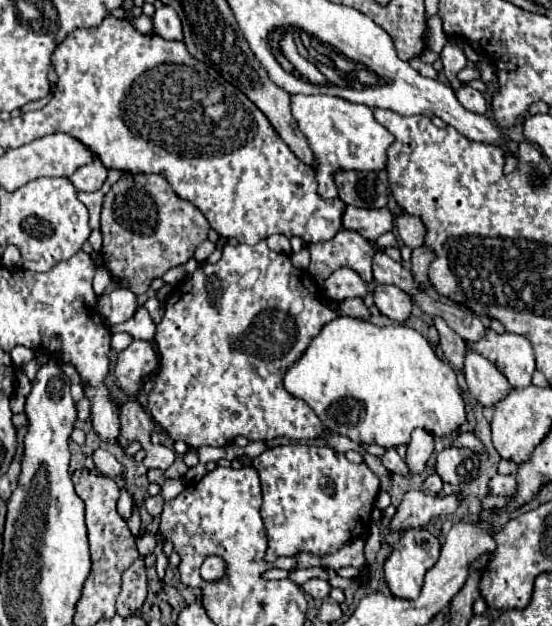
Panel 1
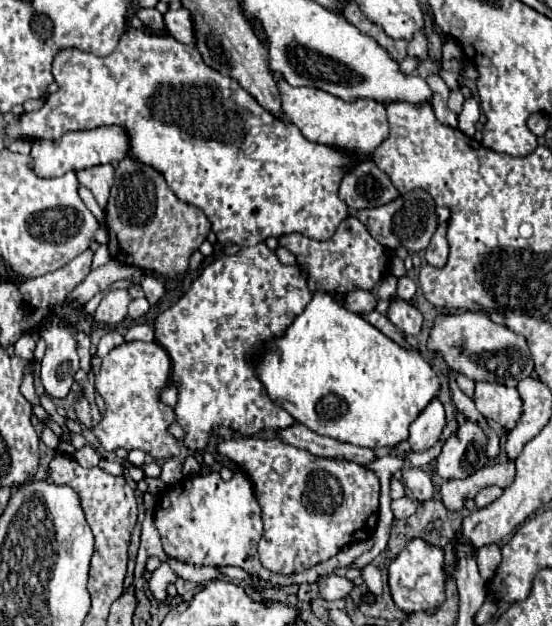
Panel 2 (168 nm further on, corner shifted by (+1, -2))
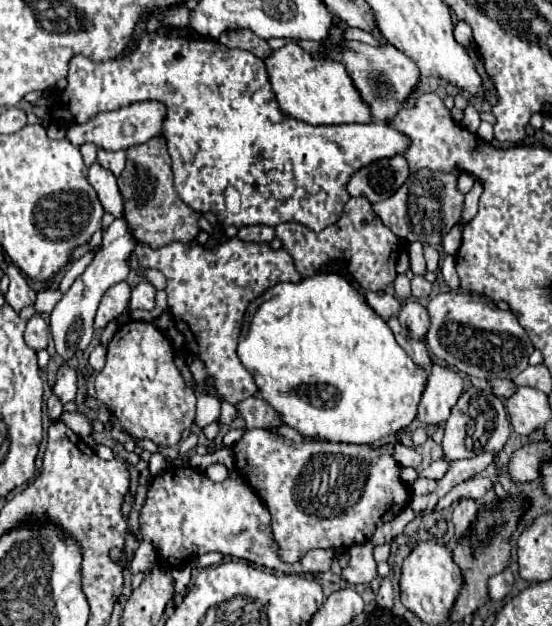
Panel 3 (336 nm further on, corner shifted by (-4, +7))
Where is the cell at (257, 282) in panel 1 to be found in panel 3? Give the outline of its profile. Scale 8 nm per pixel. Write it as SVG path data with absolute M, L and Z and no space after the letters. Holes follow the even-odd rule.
M230 238L212 250L206 250L198 242L170 242L154 250L148 248L148 244L138 244L134 254L142 268L156 268L166 276L168 310L176 318L178 330L186 336L188 352L200 356L206 364L208 376L214 376L218 392L212 392L206 386L196 388L212 396L220 394L230 404L254 396L258 388L236 356L238 334L244 322L244 312L254 298L280 280L300 282L300 274L296 272L290 254L284 248L272 250L270 244L254 244L240 238ZM274 272L282 274L276 280L270 280L270 274Z

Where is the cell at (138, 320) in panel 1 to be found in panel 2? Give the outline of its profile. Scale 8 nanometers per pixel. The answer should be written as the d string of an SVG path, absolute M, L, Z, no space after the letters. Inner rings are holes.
M143 297L143 299L133 299L131 305L129 305L129 317L131 317L131 319L143 317L147 311L149 311L149 303L147 303L145 297Z

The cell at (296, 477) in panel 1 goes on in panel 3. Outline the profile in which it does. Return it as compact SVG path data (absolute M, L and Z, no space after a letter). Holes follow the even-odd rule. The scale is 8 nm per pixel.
M254 428L248 430L236 444L234 444L234 460L236 460L236 470L238 474L244 474L246 482L250 484L252 490L256 490L256 494L264 500L266 508L272 514L272 532L274 532L274 540L280 546L280 556L286 562L294 562L300 560L308 550L314 548L350 548L354 544L364 544L372 538L374 530L384 524L394 520L410 502L410 488L400 480L400 464L396 464L394 456L392 456L392 444L384 444L384 446L368 446L368 444L334 444L334 442L326 442L326 440L310 440L310 442L292 442L288 438L282 438L270 430L264 428Z

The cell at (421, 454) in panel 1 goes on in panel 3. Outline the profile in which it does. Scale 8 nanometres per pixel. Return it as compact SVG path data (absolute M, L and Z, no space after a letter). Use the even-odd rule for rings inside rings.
M432 364L422 400L418 404L418 418L422 424L442 424L450 416L452 406L462 394L462 378L450 366Z

